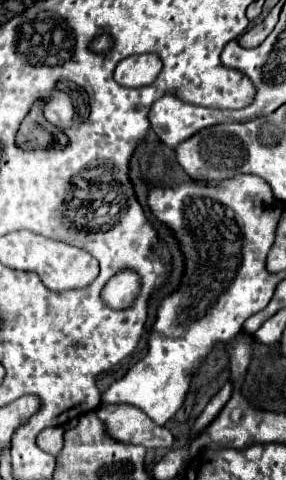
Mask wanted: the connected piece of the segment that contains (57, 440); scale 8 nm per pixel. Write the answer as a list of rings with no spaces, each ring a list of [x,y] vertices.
[[[53,426],[45,428],[36,436],[36,444],[40,446],[40,450],[49,452],[54,457],[57,457],[63,447],[64,428],[62,426]]]

